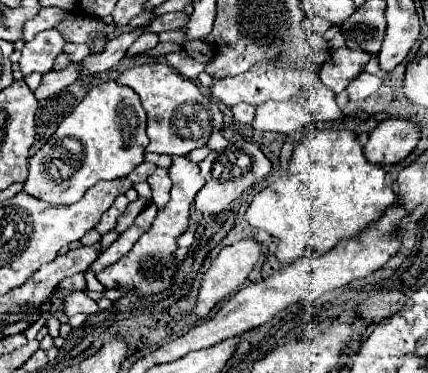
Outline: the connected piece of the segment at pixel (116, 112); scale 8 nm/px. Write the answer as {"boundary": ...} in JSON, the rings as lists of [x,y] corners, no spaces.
{"boundary":[[[114,81],[100,83],[74,107],[74,111],[60,123],[54,135],[28,159],[30,173],[24,183],[24,191],[50,205],[72,205],[80,201],[84,193],[98,181],[110,181],[130,175],[132,169],[144,161],[146,145],[146,113],[140,107],[138,95],[132,89]]]}

